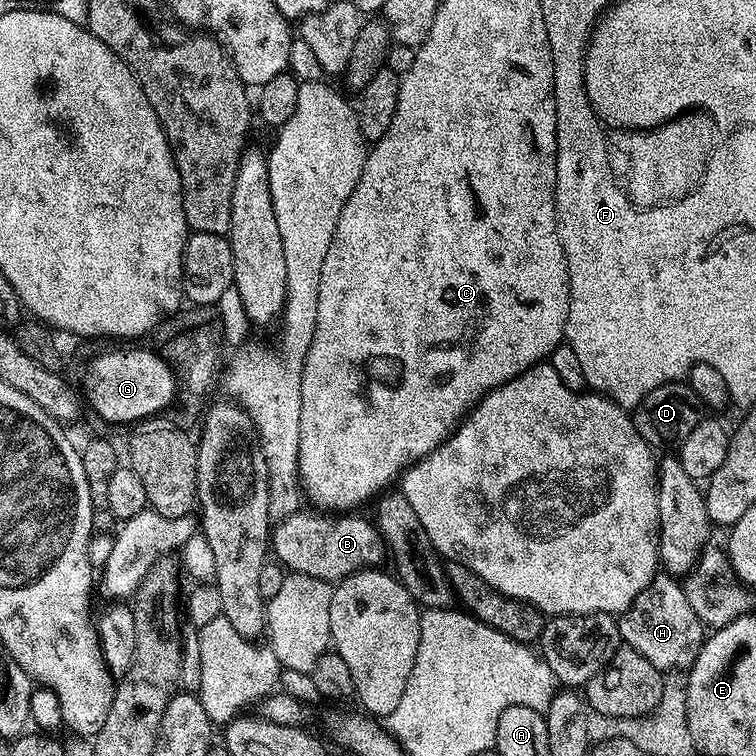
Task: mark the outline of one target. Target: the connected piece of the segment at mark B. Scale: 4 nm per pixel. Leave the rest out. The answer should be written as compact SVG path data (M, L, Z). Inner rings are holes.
M301 510L290 514L285 520L279 521L270 532L270 552L289 573L310 575L327 582L339 582L354 572L363 568L374 568L383 565L383 560L389 559L390 553L384 542L384 535L376 528L371 519L363 520L360 514L325 514L320 510Z

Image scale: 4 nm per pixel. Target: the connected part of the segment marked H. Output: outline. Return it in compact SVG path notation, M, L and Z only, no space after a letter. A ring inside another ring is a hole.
M667 574L656 575L650 582L650 586L646 586L646 590L642 590L642 594L638 594L638 598L634 598L631 606L622 613L618 623L621 641L627 647L638 650L638 654L642 654L642 658L654 662L654 666L661 670L691 668L706 639L706 625L698 618L698 614L694 614L694 606L690 606L690 602L686 598L683 583L677 577Z

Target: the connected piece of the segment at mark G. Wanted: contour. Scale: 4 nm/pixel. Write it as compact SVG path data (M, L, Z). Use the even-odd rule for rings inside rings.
M128 348L125 352L104 352L94 357L84 372L84 396L86 404L88 399L102 419L112 424L132 424L167 409L177 399L176 373L159 351Z

